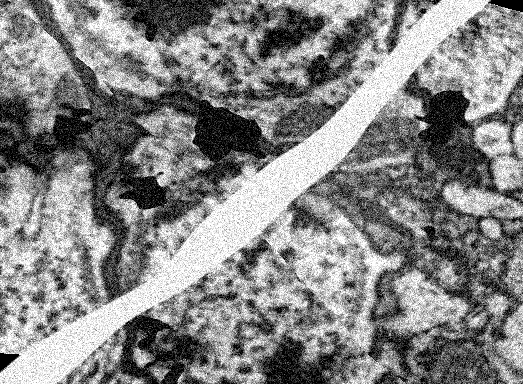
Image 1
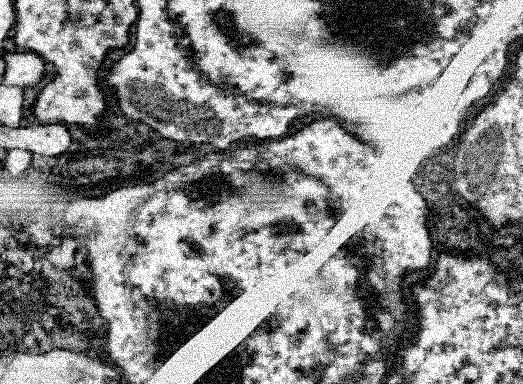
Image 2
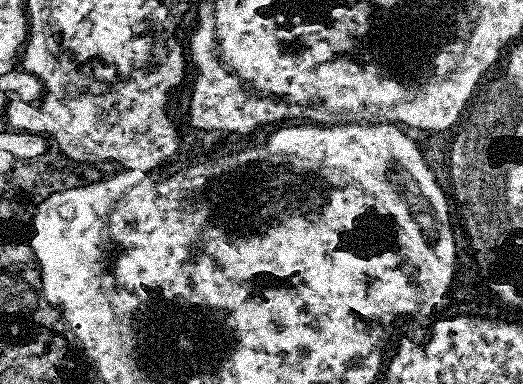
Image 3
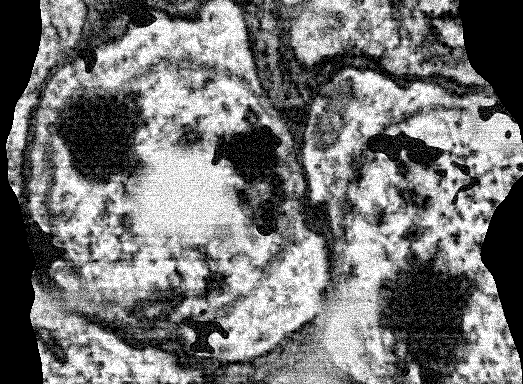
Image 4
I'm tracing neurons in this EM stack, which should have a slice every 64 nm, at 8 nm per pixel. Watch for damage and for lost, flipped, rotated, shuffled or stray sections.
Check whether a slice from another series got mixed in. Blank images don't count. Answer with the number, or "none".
none

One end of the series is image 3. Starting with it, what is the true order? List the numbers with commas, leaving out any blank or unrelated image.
3, 4, 2, 1

